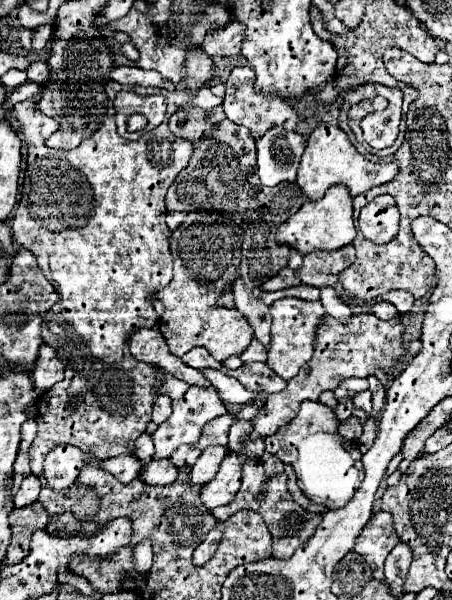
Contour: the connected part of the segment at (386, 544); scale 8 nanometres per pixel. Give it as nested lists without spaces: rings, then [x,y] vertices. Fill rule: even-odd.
[[[377,512],[369,518],[365,528],[357,536],[357,544],[353,552],[365,558],[377,580],[383,580],[383,562],[397,544],[399,544],[399,536],[395,536],[391,514]]]

